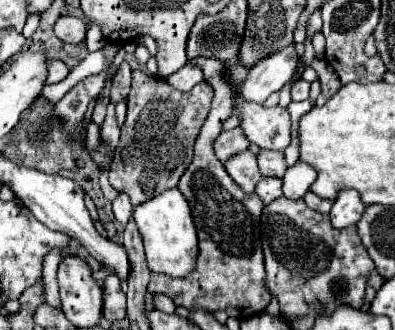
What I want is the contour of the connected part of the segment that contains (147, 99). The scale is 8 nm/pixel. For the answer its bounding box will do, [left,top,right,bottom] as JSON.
[109,70,213,208]

